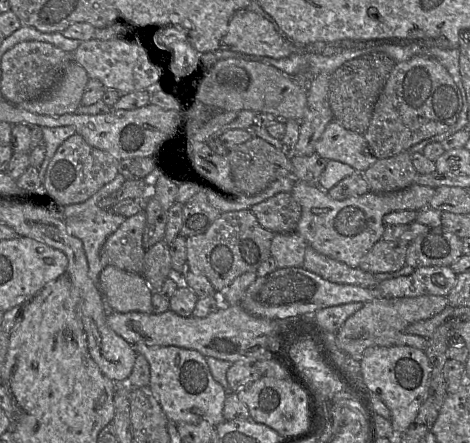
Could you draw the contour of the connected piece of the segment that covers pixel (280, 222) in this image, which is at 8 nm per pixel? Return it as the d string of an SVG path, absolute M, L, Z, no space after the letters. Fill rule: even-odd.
M280 192L250 210L263 228L275 234L295 232L302 214L300 203L288 192Z

